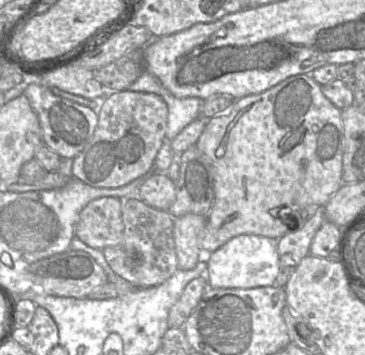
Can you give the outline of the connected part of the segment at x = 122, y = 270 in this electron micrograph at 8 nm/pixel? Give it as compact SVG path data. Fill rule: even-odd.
M137 195L122 201L124 240L117 246L102 249L105 259L115 274L137 288L162 284L178 269L174 240L174 217L168 210L154 208Z

